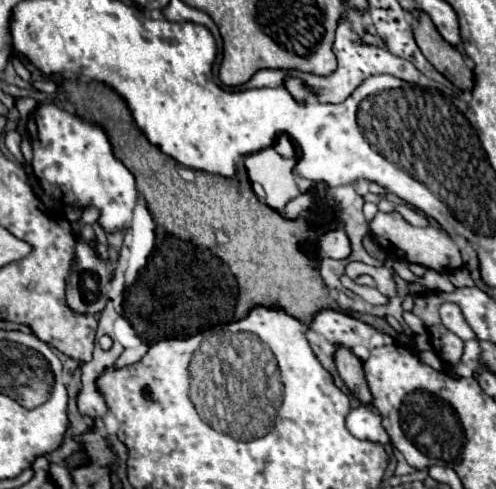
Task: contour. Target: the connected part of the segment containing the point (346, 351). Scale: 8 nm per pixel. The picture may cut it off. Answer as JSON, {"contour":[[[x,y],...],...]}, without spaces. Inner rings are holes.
{"contour":[[[344,346],[336,348],[334,358],[336,358],[338,374],[342,376],[342,380],[346,382],[346,386],[354,392],[354,396],[360,402],[370,404],[372,394],[370,394],[370,388],[368,388],[364,370],[362,370],[362,360],[358,356],[354,356],[354,352],[350,348],[344,348]]]}

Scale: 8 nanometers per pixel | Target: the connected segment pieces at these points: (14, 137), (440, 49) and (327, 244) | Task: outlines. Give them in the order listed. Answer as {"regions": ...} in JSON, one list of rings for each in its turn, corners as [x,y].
{"regions":[[[[8,132],[6,134],[6,148],[16,156],[16,160],[24,166],[24,158],[22,158],[22,152],[20,152],[20,142],[22,142],[22,136],[18,132]]],[[[420,8],[412,10],[410,16],[414,38],[422,54],[428,58],[428,62],[432,62],[432,66],[436,66],[436,70],[440,70],[454,86],[462,90],[472,90],[474,86],[472,70],[466,68],[462,54],[440,36],[432,18]]],[[[344,230],[328,232],[320,238],[320,250],[324,256],[330,256],[334,260],[348,260],[350,258],[350,240]]]]}

